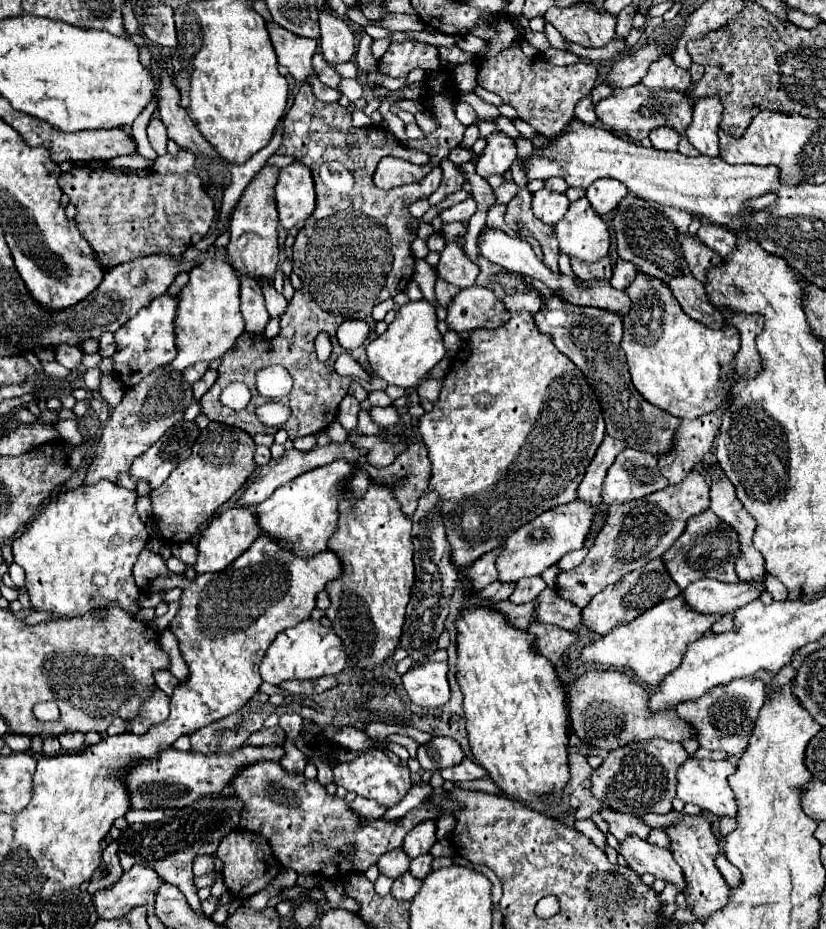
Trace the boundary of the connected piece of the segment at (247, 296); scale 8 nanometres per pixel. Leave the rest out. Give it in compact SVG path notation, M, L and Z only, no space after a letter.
M245 275L239 277L241 277L241 313L247 323L245 331L253 335L261 335L265 323L269 321L261 287L253 277L245 277Z

